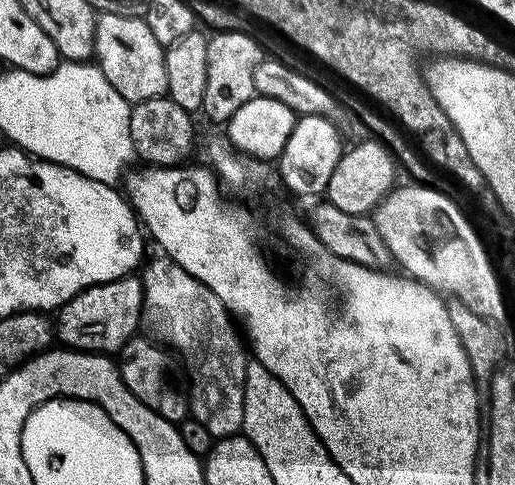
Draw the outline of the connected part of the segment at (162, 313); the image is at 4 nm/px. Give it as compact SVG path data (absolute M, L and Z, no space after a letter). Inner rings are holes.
M158 257L142 267L142 329L181 359L189 379L190 417L205 424L212 439L238 435L243 428L245 380L249 361L244 339L232 315L227 313L221 300L217 300L209 287L201 284L201 280L189 276L189 272L185 272L185 268L178 266L172 258Z

